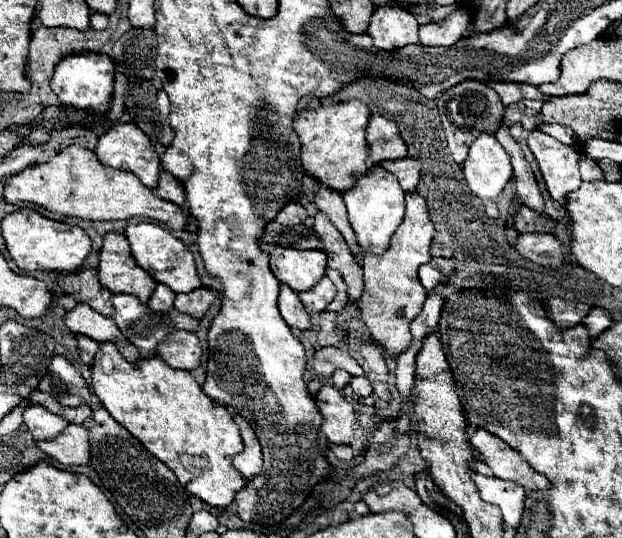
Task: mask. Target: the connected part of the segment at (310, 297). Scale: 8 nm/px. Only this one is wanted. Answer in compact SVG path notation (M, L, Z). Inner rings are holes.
M326 275L312 289L298 293L300 301L304 301L304 307L310 311L316 311L316 313L324 311L328 307L328 303L334 299L334 295L336 295L336 287Z

